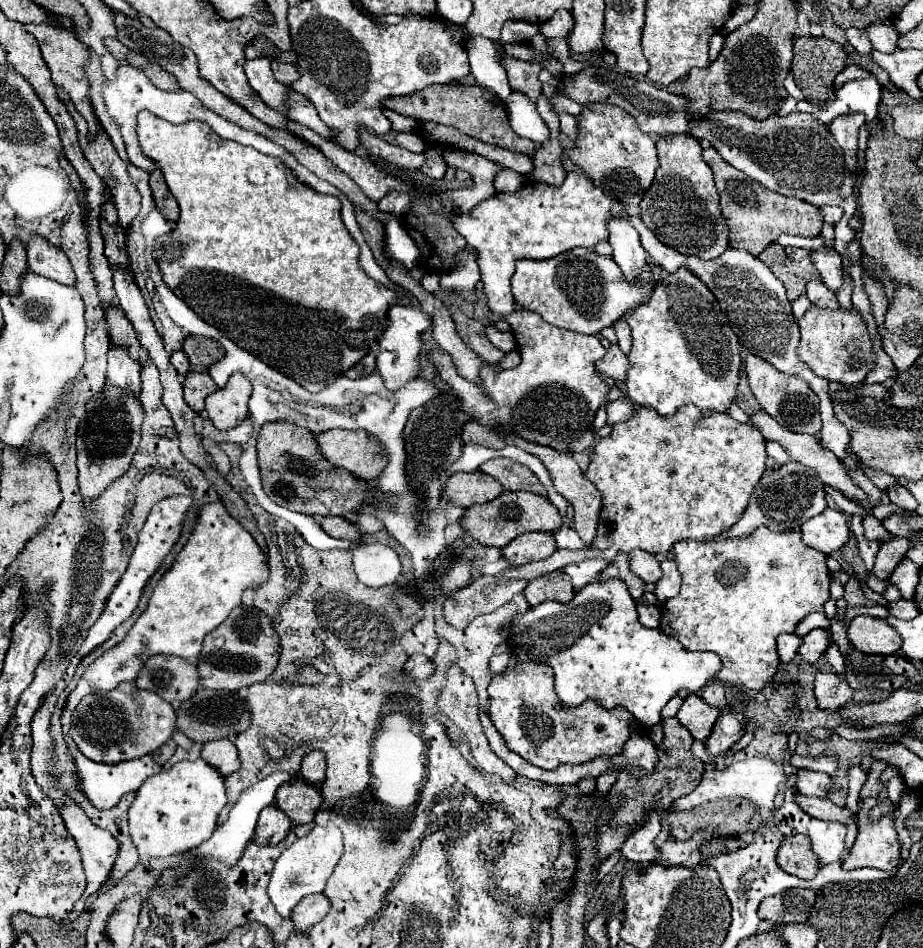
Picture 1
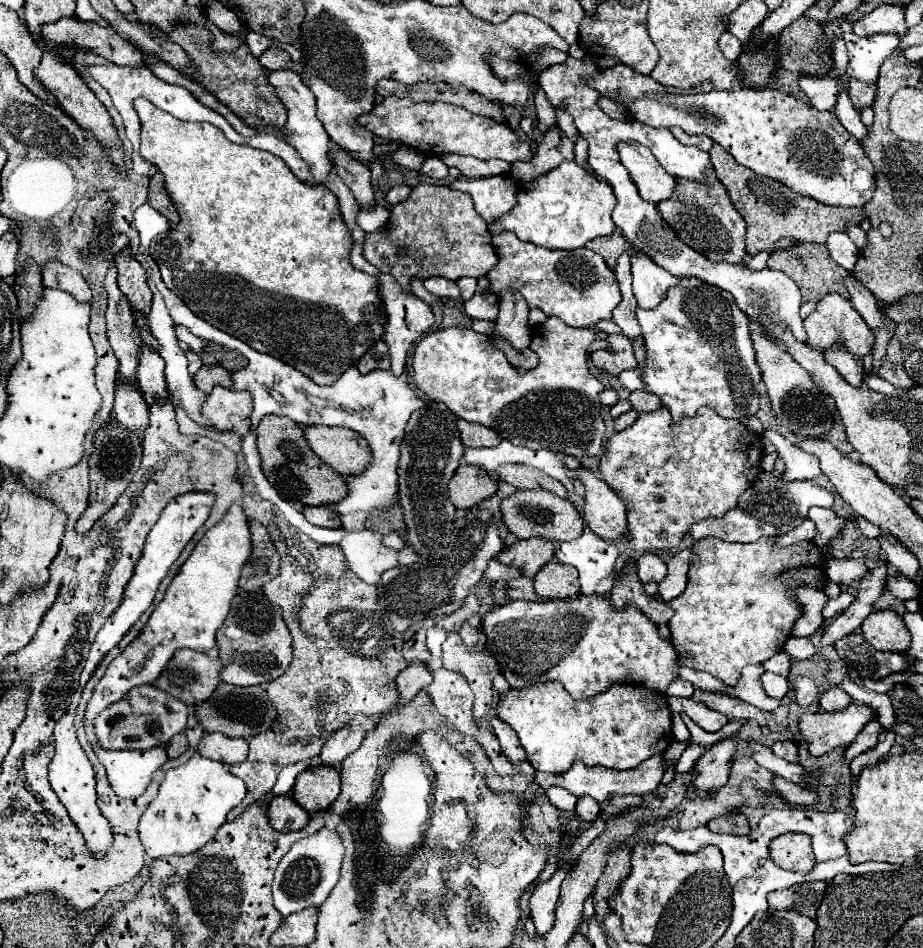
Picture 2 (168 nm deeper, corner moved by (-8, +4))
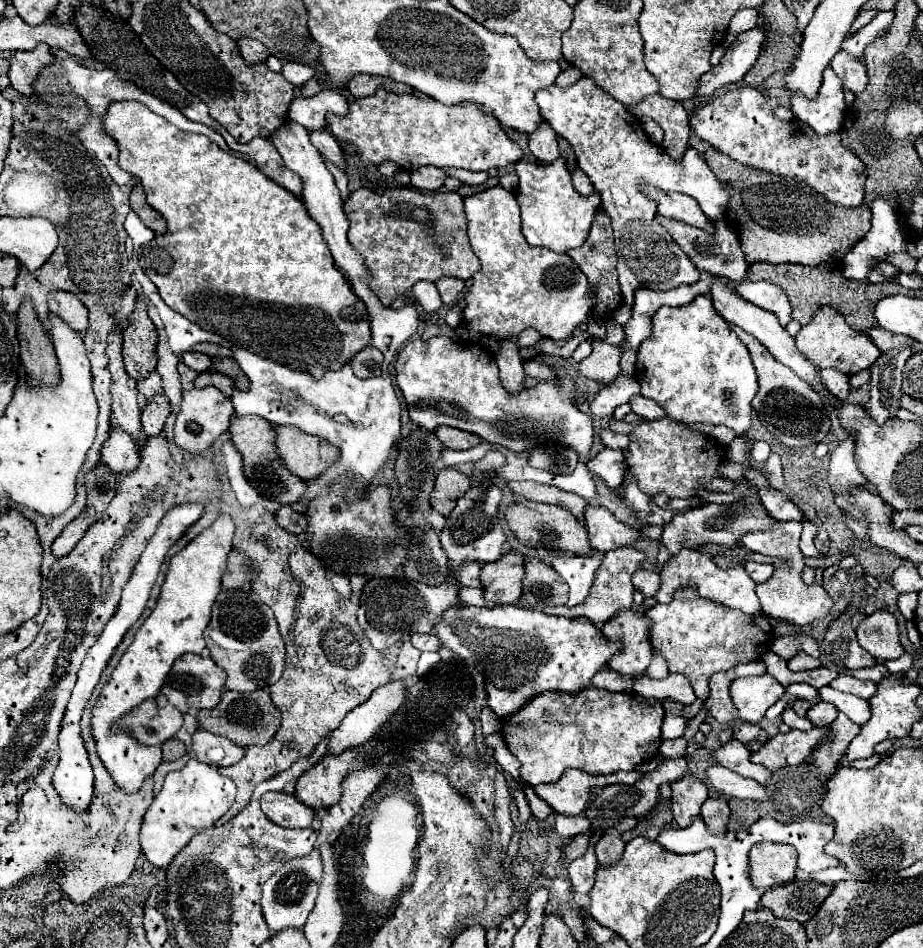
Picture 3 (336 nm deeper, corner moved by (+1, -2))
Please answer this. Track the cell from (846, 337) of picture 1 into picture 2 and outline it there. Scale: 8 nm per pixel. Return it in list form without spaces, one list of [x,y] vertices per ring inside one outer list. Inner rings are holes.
[[[840,345],[836,349],[828,349],[828,353],[824,353],[824,359],[854,387],[862,385],[864,379],[864,369],[862,365],[858,365],[856,357],[852,357],[846,349],[840,349]]]

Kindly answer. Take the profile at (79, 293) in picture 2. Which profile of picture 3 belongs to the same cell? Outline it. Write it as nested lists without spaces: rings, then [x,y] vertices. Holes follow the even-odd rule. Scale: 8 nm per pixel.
[[[51,291],[47,299],[49,299],[49,311],[59,315],[75,331],[87,329],[87,307],[81,303],[77,295],[71,295],[71,291]]]

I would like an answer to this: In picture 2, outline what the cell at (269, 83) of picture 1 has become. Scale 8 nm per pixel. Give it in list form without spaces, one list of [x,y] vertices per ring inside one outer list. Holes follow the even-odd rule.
[[[280,69],[280,71],[272,71],[270,73],[270,81],[272,85],[276,85],[276,89],[280,89],[280,97],[284,97],[284,105],[288,109],[288,121],[286,121],[286,127],[284,127],[284,135],[282,139],[292,145],[300,157],[308,163],[308,169],[310,169],[310,175],[316,183],[324,185],[328,181],[328,177],[332,173],[336,173],[334,165],[328,161],[328,145],[330,145],[330,139],[328,135],[324,133],[324,127],[320,125],[318,117],[316,117],[316,99],[312,97],[312,91],[302,83],[300,75],[292,69]]]

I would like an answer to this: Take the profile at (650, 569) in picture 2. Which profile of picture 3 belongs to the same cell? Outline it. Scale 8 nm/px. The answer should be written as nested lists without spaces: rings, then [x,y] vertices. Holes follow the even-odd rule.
[[[639,569],[633,575],[633,585],[645,597],[653,597],[657,593],[657,589],[659,589],[659,575],[653,569]]]

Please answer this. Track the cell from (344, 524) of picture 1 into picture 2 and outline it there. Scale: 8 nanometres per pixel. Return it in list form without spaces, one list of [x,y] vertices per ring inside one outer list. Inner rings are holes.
[[[304,507],[302,513],[304,513],[304,517],[306,517],[312,525],[332,527],[332,529],[342,527],[338,515],[336,515],[332,509],[328,509],[328,507]]]

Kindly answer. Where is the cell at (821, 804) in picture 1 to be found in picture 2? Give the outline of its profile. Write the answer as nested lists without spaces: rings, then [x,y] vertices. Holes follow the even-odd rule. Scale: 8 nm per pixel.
[[[774,777],[772,783],[774,783],[774,791],[784,801],[788,801],[790,805],[810,805],[810,803],[816,803],[816,793],[808,793],[804,787],[796,785],[796,783],[784,781],[782,777]]]

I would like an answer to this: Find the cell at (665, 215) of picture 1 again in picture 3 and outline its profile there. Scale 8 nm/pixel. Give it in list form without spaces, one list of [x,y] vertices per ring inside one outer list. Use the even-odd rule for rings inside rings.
[[[657,215],[657,221],[669,231],[669,235],[675,239],[675,243],[683,249],[683,253],[695,263],[695,267],[699,271],[707,271],[719,277],[727,277],[727,279],[735,279],[735,281],[745,281],[747,279],[747,261],[743,257],[743,251],[739,247],[739,237],[735,235],[735,231],[723,221],[723,223],[715,223],[711,219],[713,231],[703,231],[697,227],[691,227],[683,221],[673,221],[669,217],[661,217]]]

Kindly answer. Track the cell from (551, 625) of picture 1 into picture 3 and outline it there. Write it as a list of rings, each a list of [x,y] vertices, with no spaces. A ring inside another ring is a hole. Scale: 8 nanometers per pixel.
[[[461,605],[461,607],[451,607],[449,611],[445,611],[443,621],[437,623],[437,637],[441,639],[443,647],[449,647],[449,649],[451,649],[455,655],[459,655],[461,659],[467,659],[467,661],[475,663],[475,665],[479,667],[479,671],[485,673],[485,687],[487,687],[487,697],[489,697],[487,703],[489,703],[489,707],[491,707],[499,717],[507,717],[507,715],[519,711],[533,695],[543,693],[543,691],[563,691],[563,693],[569,693],[569,695],[577,695],[579,691],[583,691],[583,689],[587,689],[587,687],[591,685],[591,679],[595,677],[595,673],[601,671],[601,669],[609,663],[609,659],[611,659],[611,655],[615,655],[615,651],[619,651],[619,643],[607,643],[607,637],[603,635],[603,631],[597,629],[593,623],[589,623],[589,621],[583,619],[583,617],[573,617],[573,619],[569,619],[569,617],[545,615],[545,613],[541,613],[541,611],[523,609],[523,607],[517,607],[517,605],[497,605],[497,607],[493,607],[493,609],[489,609],[489,607],[463,607],[463,605]]]

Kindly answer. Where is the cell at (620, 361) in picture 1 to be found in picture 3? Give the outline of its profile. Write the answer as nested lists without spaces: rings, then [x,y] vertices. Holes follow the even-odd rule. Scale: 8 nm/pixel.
[[[593,341],[593,351],[589,357],[585,357],[579,363],[579,371],[595,381],[611,383],[619,375],[619,359],[621,359],[621,347],[609,345],[605,341]]]

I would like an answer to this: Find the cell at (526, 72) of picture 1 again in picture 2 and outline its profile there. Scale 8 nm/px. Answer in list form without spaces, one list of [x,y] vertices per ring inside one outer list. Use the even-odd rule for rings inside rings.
[[[542,89],[536,91],[534,105],[536,105],[536,115],[538,115],[538,129],[542,133],[554,129],[556,127],[556,111],[552,109],[552,105],[548,105],[548,99],[544,97]]]

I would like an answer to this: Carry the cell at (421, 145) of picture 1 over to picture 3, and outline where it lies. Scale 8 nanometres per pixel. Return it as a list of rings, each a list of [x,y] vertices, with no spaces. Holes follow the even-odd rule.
[[[491,187],[477,195],[465,197],[465,213],[467,213],[467,235],[475,255],[481,259],[481,269],[473,275],[473,285],[465,295],[467,309],[463,309],[463,325],[477,333],[485,335],[517,335],[519,331],[533,327],[543,337],[553,341],[569,339],[571,333],[589,321],[591,309],[595,307],[595,295],[591,295],[591,287],[587,277],[571,261],[565,253],[555,253],[545,247],[529,247],[523,233],[521,233],[521,219],[519,219],[519,205],[515,195],[503,187]]]

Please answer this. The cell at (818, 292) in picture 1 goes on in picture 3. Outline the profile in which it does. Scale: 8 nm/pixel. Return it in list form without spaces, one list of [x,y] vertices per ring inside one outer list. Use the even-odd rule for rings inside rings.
[[[821,307],[813,315],[811,323],[803,325],[801,331],[795,335],[795,343],[797,343],[797,349],[809,361],[813,361],[819,369],[835,367],[835,369],[843,371],[845,375],[855,375],[861,369],[869,369],[881,355],[881,351],[873,345],[873,341],[865,333],[851,329],[845,323],[845,319],[839,315],[839,311],[837,313],[833,311],[833,307]]]

